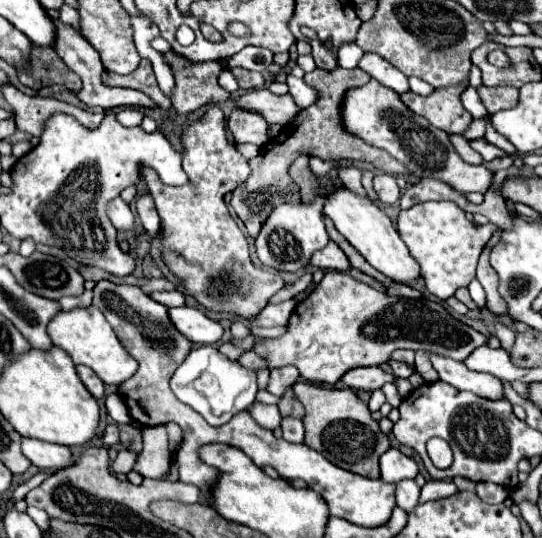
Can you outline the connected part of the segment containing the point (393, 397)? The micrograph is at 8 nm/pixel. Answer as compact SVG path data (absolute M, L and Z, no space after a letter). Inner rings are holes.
M388 383L388 385L384 385L384 387L382 387L382 391L386 393L386 401L388 401L392 407L398 407L398 405L402 403L402 397L400 397L400 393L398 393L396 385Z

